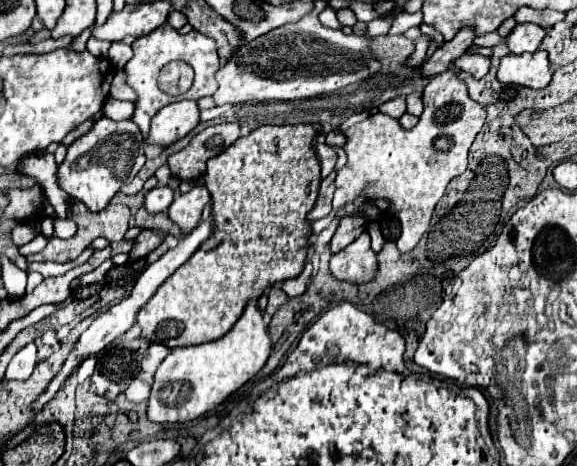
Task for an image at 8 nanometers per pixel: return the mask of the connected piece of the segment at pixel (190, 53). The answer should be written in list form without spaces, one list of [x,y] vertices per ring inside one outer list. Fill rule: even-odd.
[[[169,24],[159,26],[157,30],[153,30],[147,36],[141,36],[133,42],[133,58],[125,64],[125,76],[127,76],[127,86],[131,86],[137,94],[135,100],[135,114],[133,114],[133,122],[139,126],[139,130],[145,134],[149,132],[149,122],[153,118],[153,114],[171,104],[171,102],[179,102],[182,100],[199,100],[206,96],[213,96],[218,88],[215,82],[215,72],[219,66],[219,54],[217,54],[217,46],[215,40],[209,40],[205,34],[191,30],[189,34],[179,34],[177,30],[169,28]],[[171,60],[185,60],[193,70],[195,70],[195,82],[189,88],[189,92],[175,96],[175,98],[167,98],[165,92],[155,92],[155,76],[159,74],[159,70],[169,64]]]

